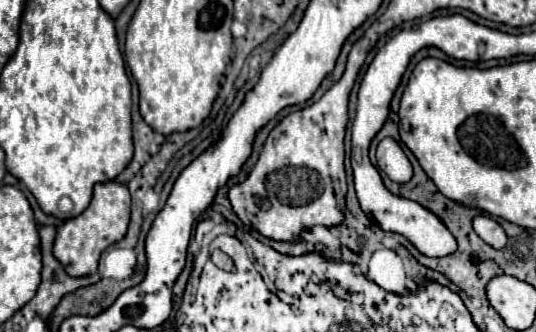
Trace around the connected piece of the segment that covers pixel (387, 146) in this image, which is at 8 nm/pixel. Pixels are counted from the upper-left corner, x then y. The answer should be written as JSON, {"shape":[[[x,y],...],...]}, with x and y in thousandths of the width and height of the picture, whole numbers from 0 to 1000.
{"shape":[[[715,419],[703,443],[703,497],[707,509],[737,551],[759,551],[771,527],[771,503],[756,473],[752,449],[733,419]]]}

